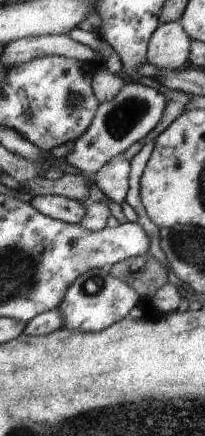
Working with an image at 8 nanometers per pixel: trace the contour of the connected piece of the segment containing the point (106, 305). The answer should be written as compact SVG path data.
M110 265L82 273L66 289L57 311L61 326L74 332L98 332L127 316L128 311L141 299L127 284L109 274Z

